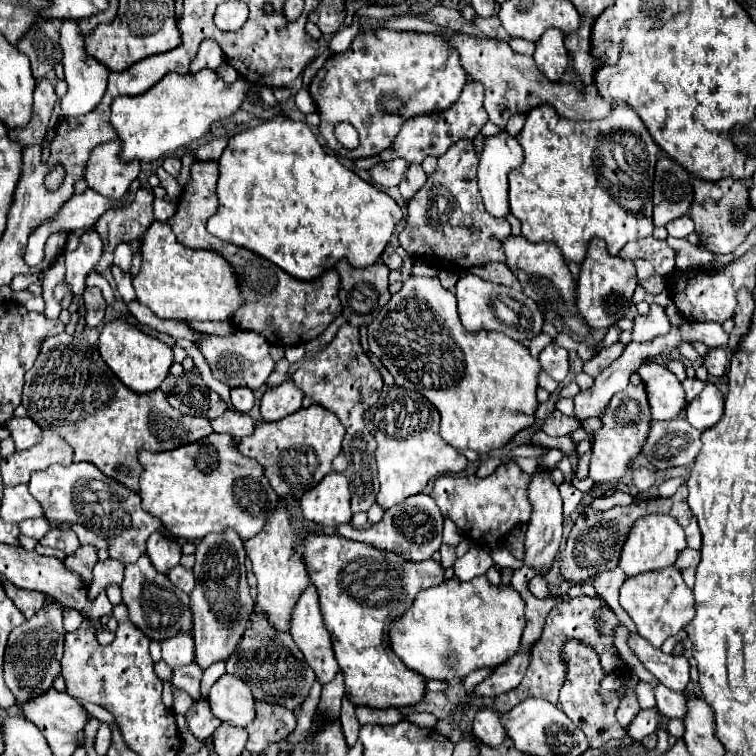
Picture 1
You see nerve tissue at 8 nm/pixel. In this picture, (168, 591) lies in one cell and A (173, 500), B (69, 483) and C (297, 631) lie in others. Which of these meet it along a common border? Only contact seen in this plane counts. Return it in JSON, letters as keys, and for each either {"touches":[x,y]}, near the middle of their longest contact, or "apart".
{"A":"apart","B":{"touches":[136,560]},"C":"apart"}

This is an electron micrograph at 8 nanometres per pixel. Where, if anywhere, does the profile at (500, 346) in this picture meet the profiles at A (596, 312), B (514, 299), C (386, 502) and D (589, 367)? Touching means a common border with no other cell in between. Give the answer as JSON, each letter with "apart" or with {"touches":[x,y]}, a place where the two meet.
{"A":"apart","B":{"touches":[482,329]},"C":{"touches":[439,417]},"D":"apart"}

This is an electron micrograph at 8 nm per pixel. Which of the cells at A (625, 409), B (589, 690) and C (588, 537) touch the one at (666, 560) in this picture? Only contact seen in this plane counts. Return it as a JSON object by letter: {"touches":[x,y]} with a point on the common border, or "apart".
{"A":"apart","B":"apart","C":{"touches":[647,515]}}

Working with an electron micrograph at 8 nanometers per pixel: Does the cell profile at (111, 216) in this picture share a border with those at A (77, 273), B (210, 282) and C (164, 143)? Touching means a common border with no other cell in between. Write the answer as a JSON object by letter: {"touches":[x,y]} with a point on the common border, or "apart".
{"A":{"touches":[102,246]},"B":{"touches":[147,229]},"C":"apart"}

